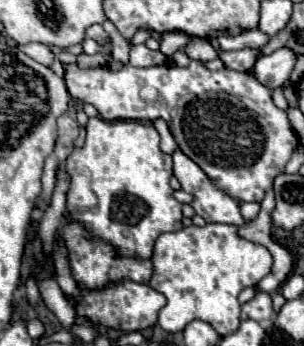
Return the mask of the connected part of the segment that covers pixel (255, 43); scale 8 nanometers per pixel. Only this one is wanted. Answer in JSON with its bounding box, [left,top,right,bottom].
[218,29,270,51]

